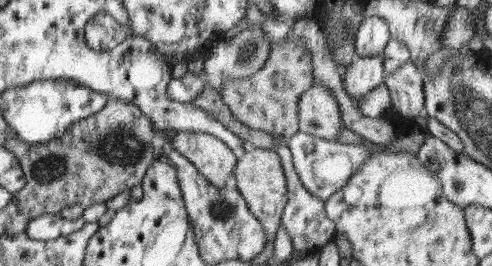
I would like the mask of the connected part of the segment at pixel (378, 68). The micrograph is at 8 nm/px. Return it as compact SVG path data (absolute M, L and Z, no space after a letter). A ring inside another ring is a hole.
M382 55L371 57L356 57L352 64L343 72L342 79L347 93L358 101L384 83L386 71Z

